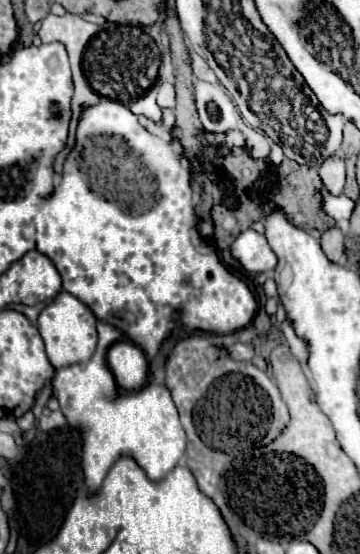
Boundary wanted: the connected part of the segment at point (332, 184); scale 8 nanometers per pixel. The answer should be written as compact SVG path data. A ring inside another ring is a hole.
M342 156L326 158L322 162L322 166L318 166L318 174L330 194L342 194L342 188L344 188L344 160L342 160Z

